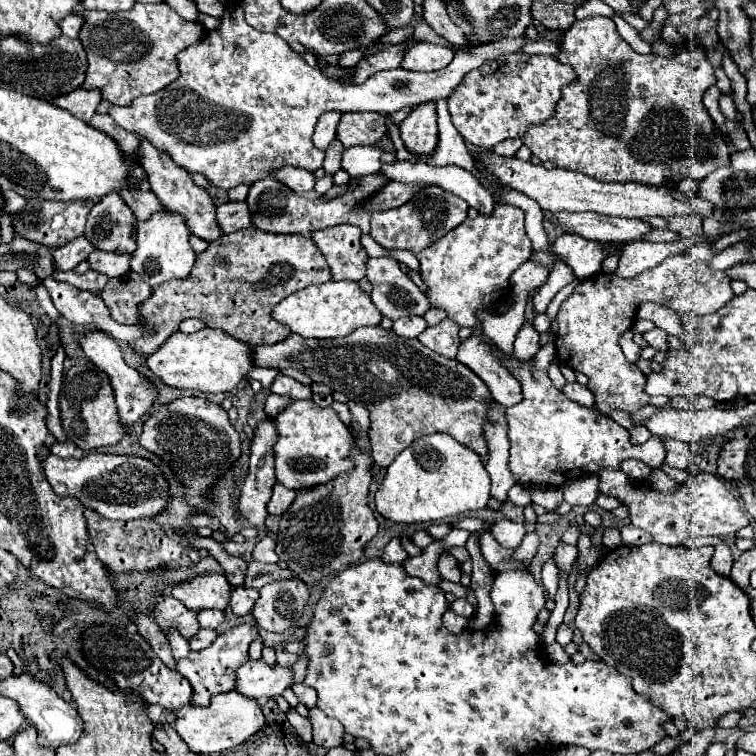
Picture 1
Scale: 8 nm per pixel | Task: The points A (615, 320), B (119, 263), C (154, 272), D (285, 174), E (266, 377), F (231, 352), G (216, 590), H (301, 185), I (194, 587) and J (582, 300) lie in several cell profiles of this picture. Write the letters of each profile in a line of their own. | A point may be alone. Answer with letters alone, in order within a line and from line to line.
A J
B
C
D H
E
F
G I

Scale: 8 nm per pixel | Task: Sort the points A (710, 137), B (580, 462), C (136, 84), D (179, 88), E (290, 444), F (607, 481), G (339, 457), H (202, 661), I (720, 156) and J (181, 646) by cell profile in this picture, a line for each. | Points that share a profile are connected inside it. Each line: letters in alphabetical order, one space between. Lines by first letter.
A I
B
C
D
E G
F
H
J

